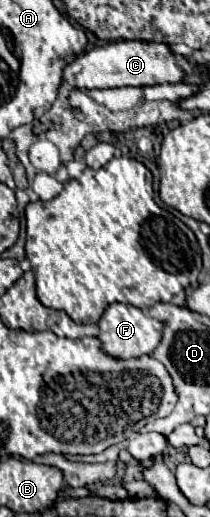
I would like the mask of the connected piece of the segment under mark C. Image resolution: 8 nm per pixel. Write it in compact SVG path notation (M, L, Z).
M112 42L102 48L96 48L88 54L76 56L72 64L64 68L64 80L74 88L122 88L122 86L152 86L152 84L170 84L186 78L186 72L176 64L174 52L168 44L160 42Z

